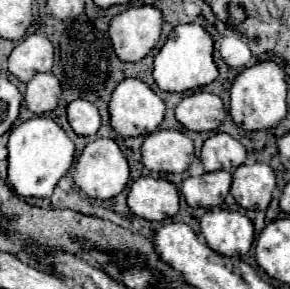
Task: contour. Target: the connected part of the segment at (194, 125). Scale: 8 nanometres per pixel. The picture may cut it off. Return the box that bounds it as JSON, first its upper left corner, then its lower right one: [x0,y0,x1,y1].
[175,92,225,132]

